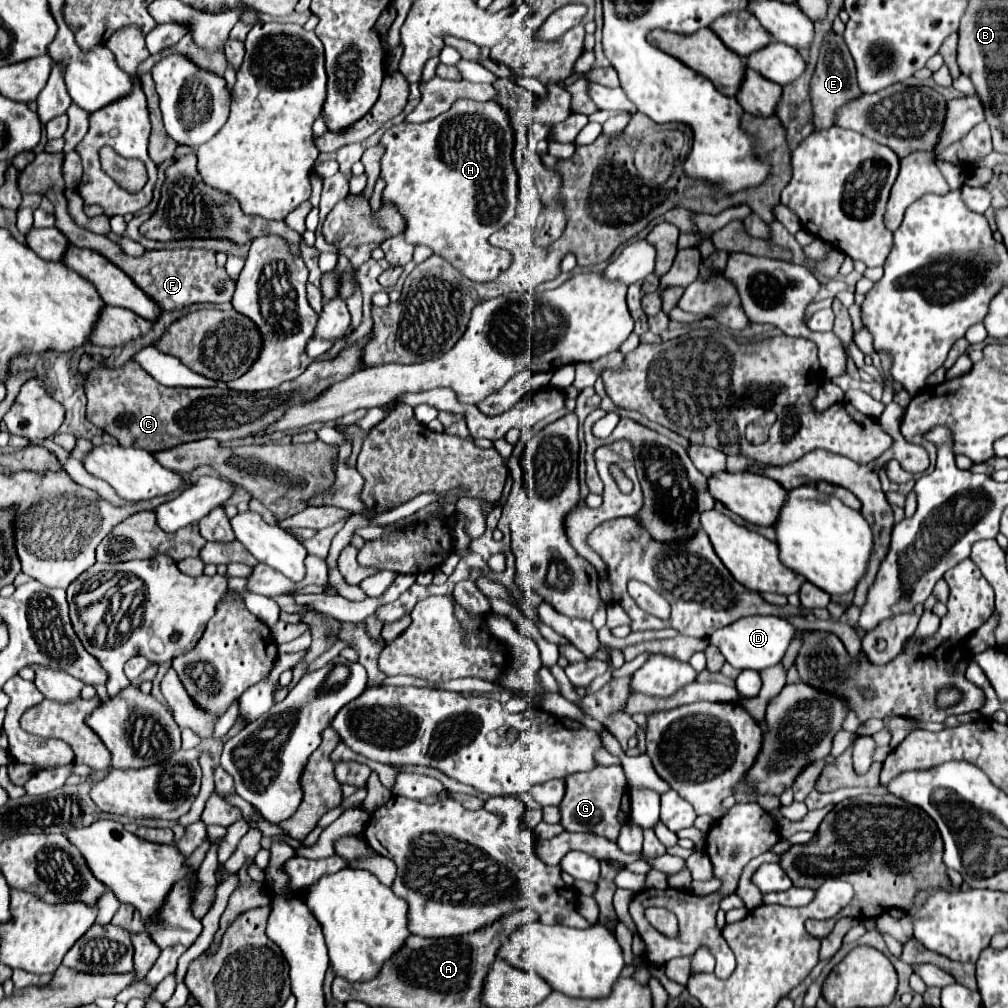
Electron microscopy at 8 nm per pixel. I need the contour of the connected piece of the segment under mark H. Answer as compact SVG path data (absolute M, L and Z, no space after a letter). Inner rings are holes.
M457 99L447 113L441 113L439 117L435 117L431 121L425 121L425 123L399 123L399 125L389 127L381 137L381 145L385 149L385 153L383 153L383 157L379 161L381 163L381 179L385 181L385 189L381 193L381 203L397 207L399 215L405 221L405 229L403 229L405 241L411 243L411 245L431 247L435 255L443 257L447 263L451 263L455 269L459 269L465 277L469 277L473 281L493 281L493 279L497 279L497 275L509 267L511 255L507 251L503 251L503 249L493 249L487 243L487 237L491 233L503 229L513 219L515 207L519 203L519 173L517 173L517 167L515 167L515 161L513 161L515 135L513 135L513 127L511 127L507 109L503 105L499 105L497 101L481 103L481 101L473 101L473 99Z

